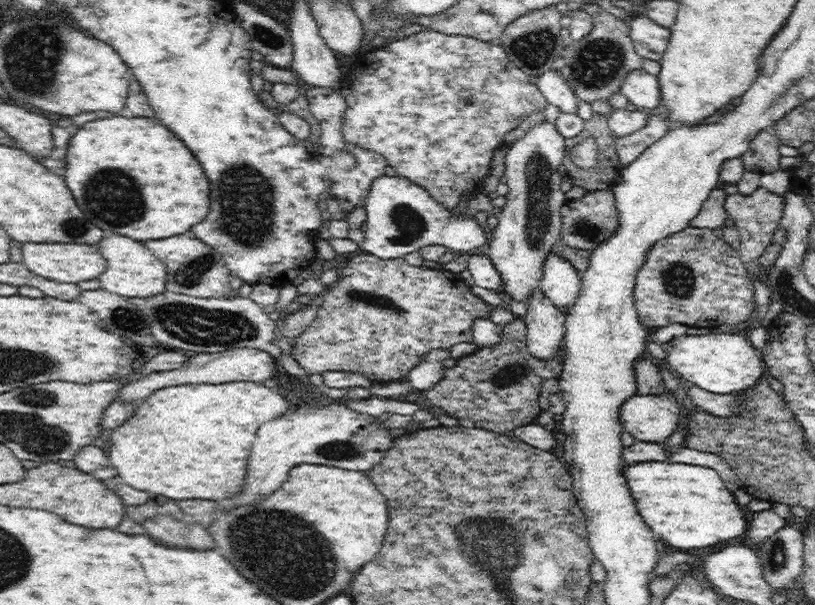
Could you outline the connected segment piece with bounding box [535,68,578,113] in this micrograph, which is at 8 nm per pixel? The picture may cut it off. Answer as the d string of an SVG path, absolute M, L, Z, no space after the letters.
M553 69L544 72L535 83L547 101L547 105L552 105L560 109L560 113L574 113L578 110L578 100L574 93L570 91L564 79L560 77L559 70Z

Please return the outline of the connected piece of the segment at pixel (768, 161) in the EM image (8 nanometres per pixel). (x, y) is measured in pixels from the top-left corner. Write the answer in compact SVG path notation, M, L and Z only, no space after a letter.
M760 131L752 142L748 150L741 154L745 171L756 172L766 175L777 172L780 169L780 139L767 131Z

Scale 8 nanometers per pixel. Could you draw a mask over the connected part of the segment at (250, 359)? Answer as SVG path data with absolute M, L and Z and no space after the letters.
M234 348L234 350L225 350L224 352L201 352L190 357L184 366L175 368L174 370L163 370L160 372L152 372L148 376L144 376L130 384L124 386L118 394L118 398L122 401L142 402L146 400L152 392L166 388L166 386L180 386L180 384L224 384L225 382L236 381L254 381L262 382L268 378L276 377L273 372L273 366L276 366L277 360L272 358L267 352L258 350L257 348Z

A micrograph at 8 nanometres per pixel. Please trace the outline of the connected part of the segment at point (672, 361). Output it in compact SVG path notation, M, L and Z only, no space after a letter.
M709 333L684 335L666 347L667 356L663 363L677 373L684 383L698 385L701 389L718 394L738 393L754 386L766 372L760 352L744 336L737 333Z

